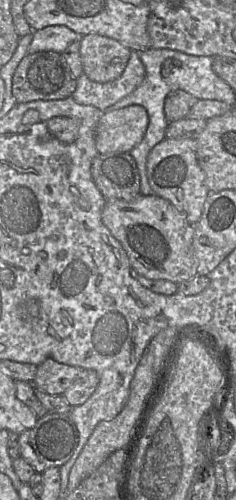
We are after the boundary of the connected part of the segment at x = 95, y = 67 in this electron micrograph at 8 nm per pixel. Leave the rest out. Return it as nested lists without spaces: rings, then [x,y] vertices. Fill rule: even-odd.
[[[99,34],[80,38],[83,73],[99,83],[118,79],[124,72],[132,50],[117,40]]]

